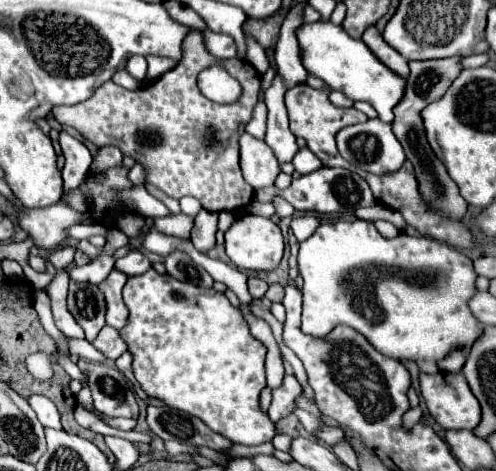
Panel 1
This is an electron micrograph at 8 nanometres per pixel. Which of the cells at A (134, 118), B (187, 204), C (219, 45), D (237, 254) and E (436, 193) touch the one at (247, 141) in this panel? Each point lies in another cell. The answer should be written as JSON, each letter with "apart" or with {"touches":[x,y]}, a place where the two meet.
{"A":{"touches":[239,163]},"B":"apart","C":"apart","D":"apart","E":"apart"}

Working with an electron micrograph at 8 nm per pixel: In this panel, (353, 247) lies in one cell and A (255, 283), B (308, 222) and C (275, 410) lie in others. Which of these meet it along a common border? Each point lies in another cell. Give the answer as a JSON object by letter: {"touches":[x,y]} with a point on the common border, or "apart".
{"A":"apart","B":{"touches":[312,233]},"C":"apart"}

